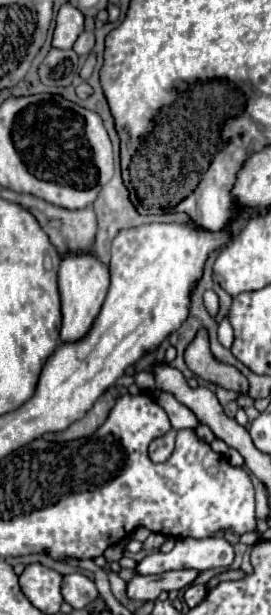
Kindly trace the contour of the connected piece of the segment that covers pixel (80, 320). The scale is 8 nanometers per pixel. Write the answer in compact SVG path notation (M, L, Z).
M66 254L60 262L58 270L58 290L62 298L62 328L60 328L60 340L82 340L86 332L90 332L90 324L94 324L106 292L110 286L110 274L108 268L96 258L96 256L72 256Z

